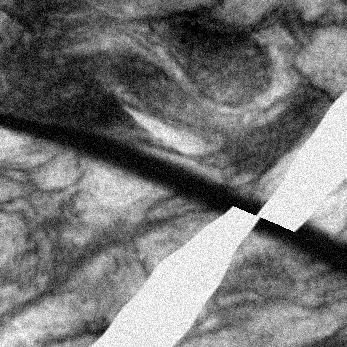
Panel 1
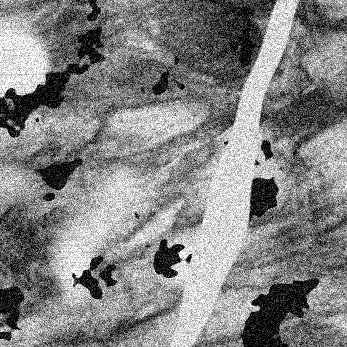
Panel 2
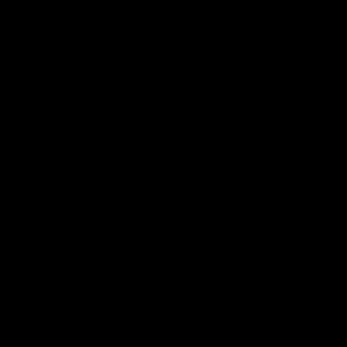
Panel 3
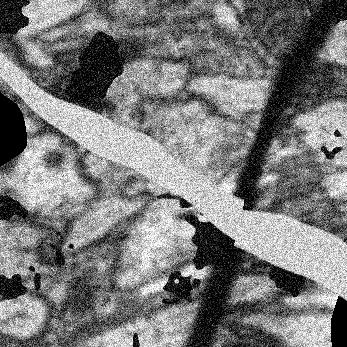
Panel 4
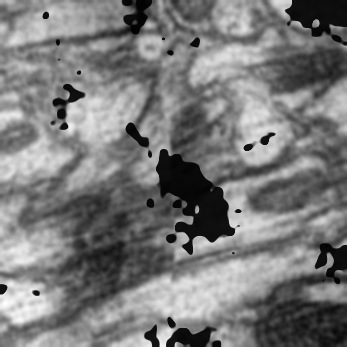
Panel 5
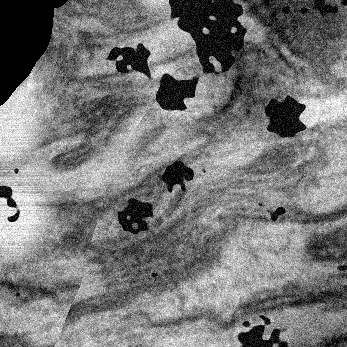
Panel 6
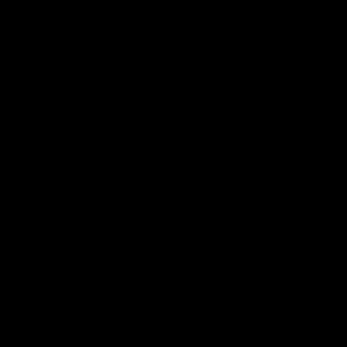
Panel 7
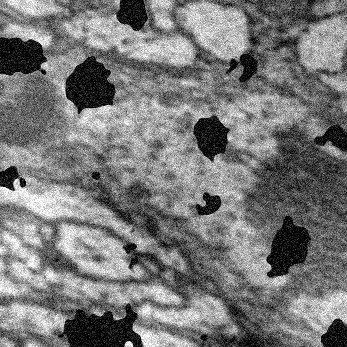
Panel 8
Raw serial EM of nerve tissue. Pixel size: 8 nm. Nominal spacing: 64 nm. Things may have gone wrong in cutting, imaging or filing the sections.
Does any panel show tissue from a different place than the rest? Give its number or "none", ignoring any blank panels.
8

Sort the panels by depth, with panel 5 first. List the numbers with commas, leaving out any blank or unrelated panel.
5, 6, 4, 2, 1

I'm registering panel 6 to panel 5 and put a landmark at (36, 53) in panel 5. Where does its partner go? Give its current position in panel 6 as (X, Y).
(108, 82)

